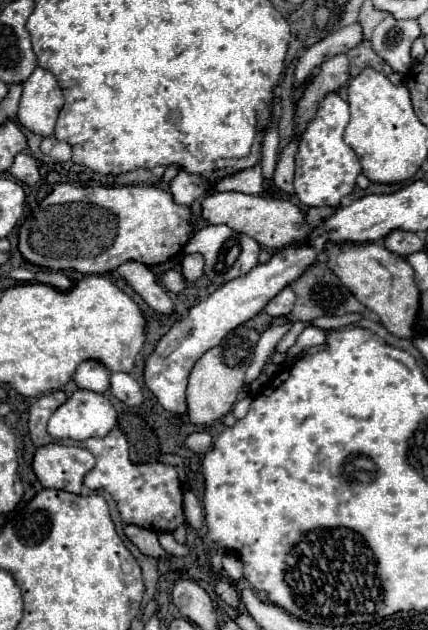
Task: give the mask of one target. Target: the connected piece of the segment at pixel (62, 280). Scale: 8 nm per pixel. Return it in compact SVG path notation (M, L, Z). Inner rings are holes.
M40 271L40 275L36 275L36 281L44 283L44 285L50 285L50 287L54 287L58 291L68 291L72 287L70 279L64 273L60 273L60 271L56 271L56 273L52 273L52 271Z

